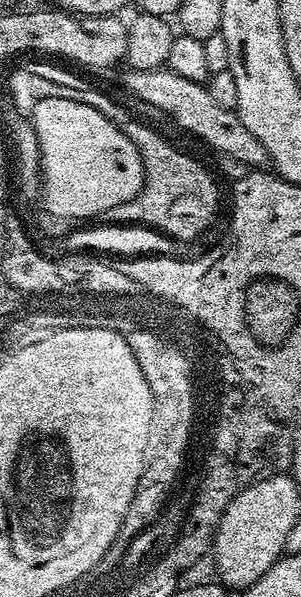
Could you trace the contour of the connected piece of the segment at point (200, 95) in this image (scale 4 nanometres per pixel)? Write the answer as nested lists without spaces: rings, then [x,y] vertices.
[[[130,69],[127,70],[126,87],[142,103],[163,111],[170,119],[175,119],[183,132],[194,128],[194,131],[218,147],[226,148],[232,152],[232,157],[239,164],[247,163],[250,169],[262,169],[267,166],[266,150],[248,129],[240,121],[237,110],[229,111],[216,101],[212,101],[212,93],[209,86],[188,81],[188,77],[180,77],[180,73],[172,73],[169,69]]]

